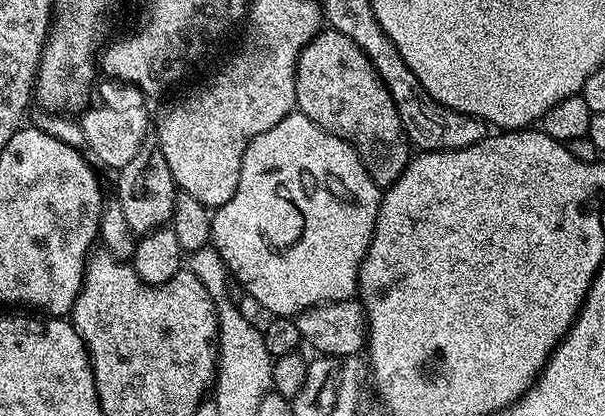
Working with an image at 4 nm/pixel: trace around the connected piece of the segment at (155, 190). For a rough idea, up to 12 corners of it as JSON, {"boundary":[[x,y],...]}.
{"boundary":[[157,143],[118,172],[116,203],[143,236],[174,216],[178,187]]}

